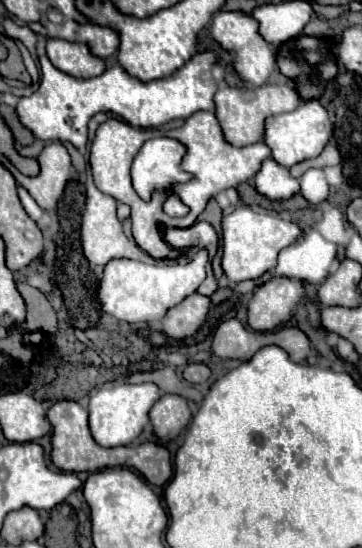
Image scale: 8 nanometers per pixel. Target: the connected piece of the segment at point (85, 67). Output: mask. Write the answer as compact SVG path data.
M48 38L46 52L48 52L50 62L58 70L62 70L70 76L90 78L90 76L100 76L106 70L106 62L102 58L94 56L92 50L88 48L88 44L82 44L82 42Z

